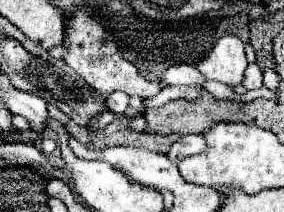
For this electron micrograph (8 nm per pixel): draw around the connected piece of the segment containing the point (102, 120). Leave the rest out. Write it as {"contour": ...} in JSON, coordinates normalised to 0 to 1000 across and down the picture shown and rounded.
{"contour":[[[391,524],[363,528],[324,566],[313,599],[324,608],[370,604],[380,585],[387,585],[387,575],[394,575],[394,566],[405,566],[415,547],[433,552],[433,542],[415,542]]]}

